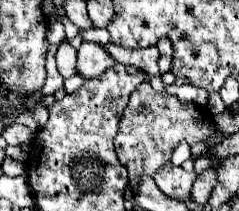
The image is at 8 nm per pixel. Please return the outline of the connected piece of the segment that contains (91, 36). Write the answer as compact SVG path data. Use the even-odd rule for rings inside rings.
M91 28L81 32L83 41L94 42L98 44L111 43L110 35L106 29Z

